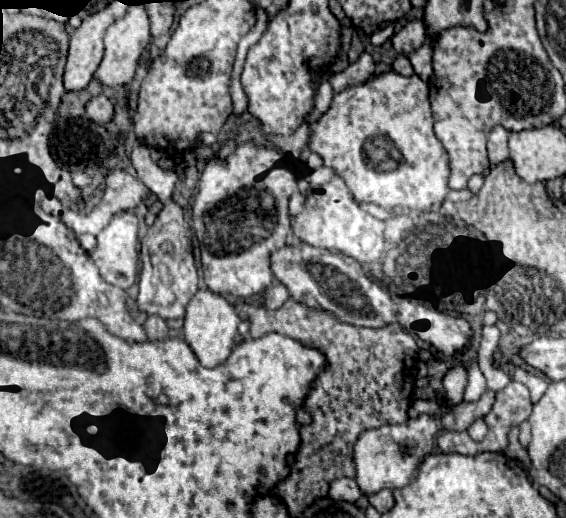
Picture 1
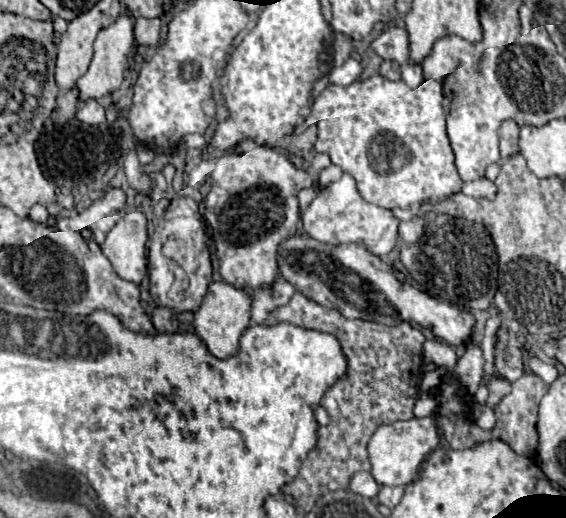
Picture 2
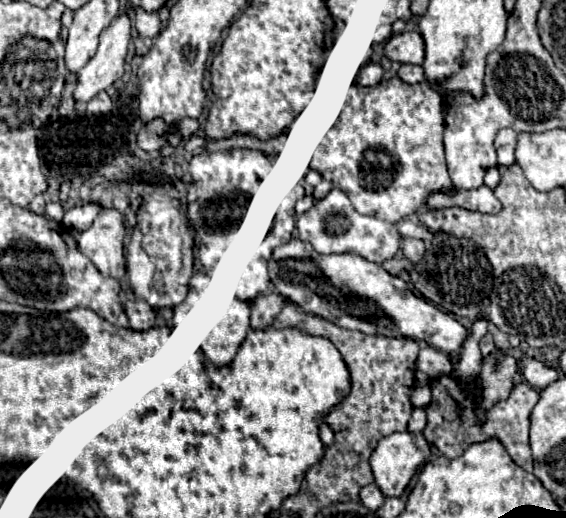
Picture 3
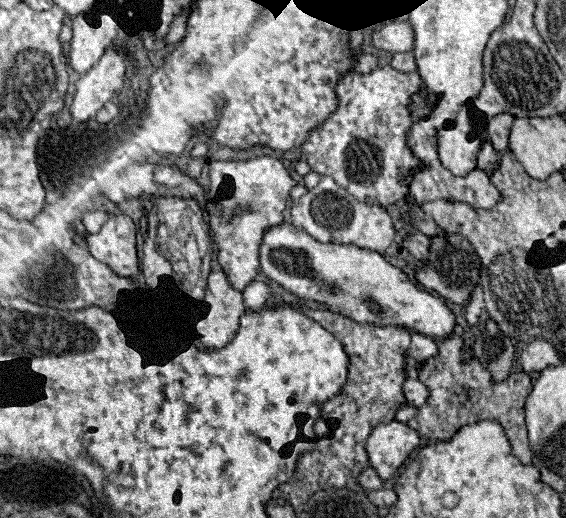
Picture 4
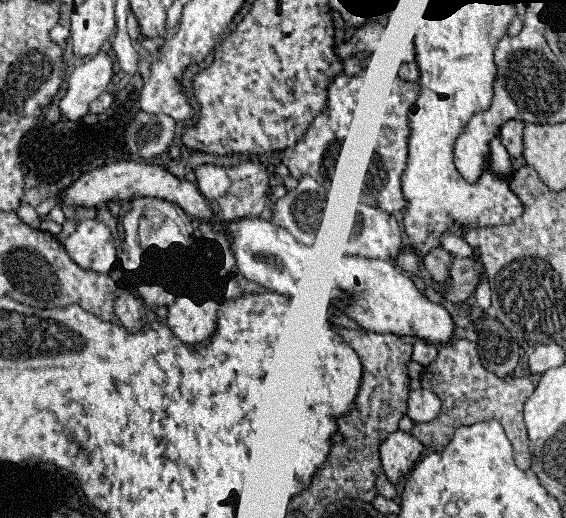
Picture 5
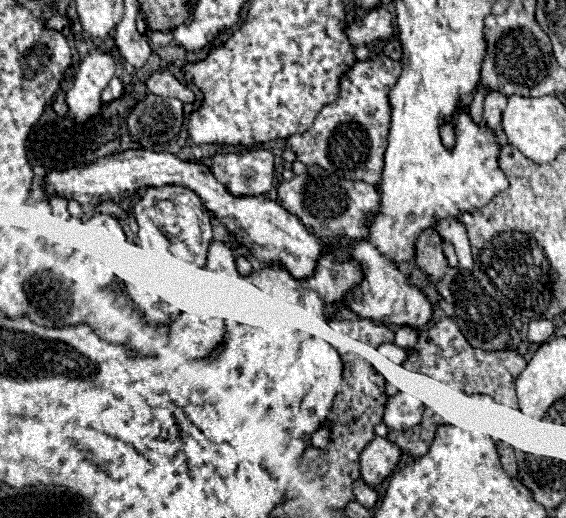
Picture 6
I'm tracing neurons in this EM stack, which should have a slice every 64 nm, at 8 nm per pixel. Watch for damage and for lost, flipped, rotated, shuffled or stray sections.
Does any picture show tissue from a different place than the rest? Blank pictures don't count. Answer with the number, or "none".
none

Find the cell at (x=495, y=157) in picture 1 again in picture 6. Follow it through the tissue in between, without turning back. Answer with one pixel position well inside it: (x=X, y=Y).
(x=495, y=102)

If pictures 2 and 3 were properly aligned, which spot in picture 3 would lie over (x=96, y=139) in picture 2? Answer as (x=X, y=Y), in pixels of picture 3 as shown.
(x=100, y=128)

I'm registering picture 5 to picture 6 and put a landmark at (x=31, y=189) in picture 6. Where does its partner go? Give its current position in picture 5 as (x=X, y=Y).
(x=16, y=196)

